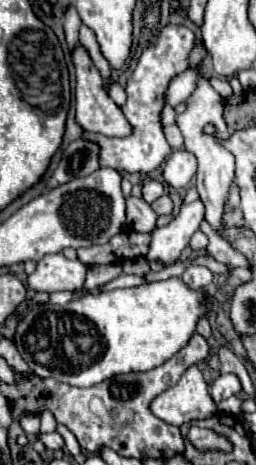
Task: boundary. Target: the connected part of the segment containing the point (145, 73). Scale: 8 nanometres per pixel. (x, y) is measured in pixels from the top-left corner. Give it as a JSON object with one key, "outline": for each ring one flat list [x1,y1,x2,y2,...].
{"outline":[[169,24,161,30,159,36,151,38,151,46,141,54,139,64,127,82,127,88,125,88,127,104,121,108,133,126,133,134,127,138,107,138,101,134,85,132,85,138,95,140,101,146,101,166,109,166,115,170,125,170,125,172,153,172,167,160,171,146,167,144,163,136,159,114,163,110,165,90,171,78,189,68,187,58,189,58,191,46,195,46,195,36,185,26]]}

